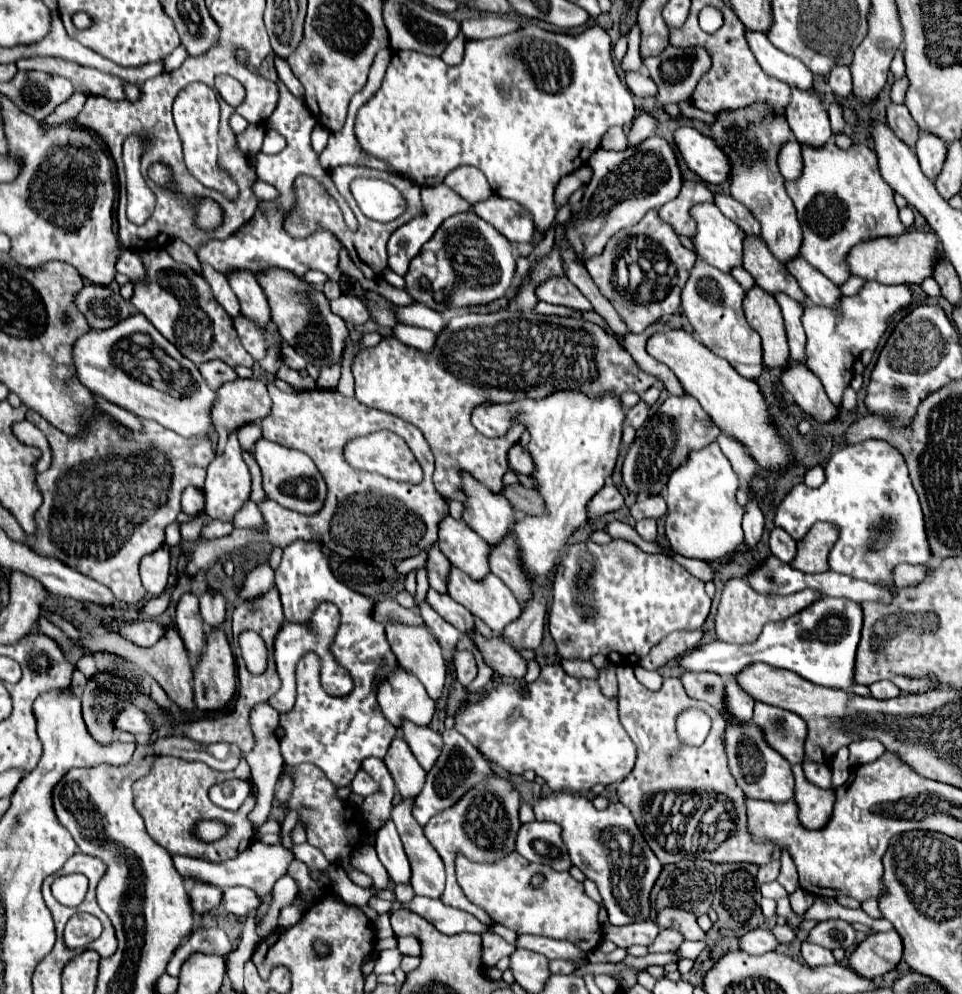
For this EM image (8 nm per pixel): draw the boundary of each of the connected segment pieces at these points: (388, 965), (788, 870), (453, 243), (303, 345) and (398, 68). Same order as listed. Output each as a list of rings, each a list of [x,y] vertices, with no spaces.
[[[395,937],[381,939],[377,943],[377,949],[379,949],[379,957],[377,957],[377,963],[375,963],[375,975],[393,973],[399,967],[399,961],[401,961],[401,953],[397,949]]]
[[[787,851],[781,853],[781,873],[779,873],[777,881],[788,894],[792,894],[799,888],[797,869],[795,869],[795,865],[793,865],[793,861],[791,861]]]
[[[463,211],[445,219],[431,241],[425,243],[423,251],[431,251],[431,265],[417,255],[403,279],[409,297],[427,305],[429,309],[441,311],[443,307],[461,309],[487,305],[495,299],[501,299],[511,287],[515,273],[511,243],[473,211]]]
[[[279,267],[263,269],[255,277],[267,297],[271,321],[275,321],[281,337],[301,357],[305,357],[305,361],[313,363],[315,367],[341,361],[341,351],[345,347],[345,341],[349,339],[349,331],[345,321],[329,309],[329,299],[325,297],[323,291],[315,289],[311,283],[303,281],[295,273],[289,273]]]
[[[594,25],[576,36],[545,31],[541,27],[519,27],[515,33],[507,33],[507,35],[495,37],[495,39],[467,41],[463,63],[459,63],[455,67],[447,65],[441,57],[429,57],[429,55],[419,53],[419,51],[393,51],[387,73],[385,73],[385,79],[381,83],[381,89],[365,105],[361,105],[361,109],[357,111],[357,119],[355,119],[357,143],[369,157],[385,161],[389,173],[405,177],[405,179],[413,181],[415,185],[419,185],[419,187],[439,185],[439,183],[443,183],[443,177],[451,169],[455,169],[459,165],[473,165],[473,167],[481,169],[485,173],[485,177],[491,185],[491,191],[495,195],[505,197],[505,199],[513,199],[519,205],[523,205],[529,211],[529,215],[533,217],[535,231],[545,235],[553,227],[553,219],[555,219],[553,187],[559,183],[559,179],[565,177],[567,173],[573,173],[575,169],[587,165],[591,153],[599,147],[599,141],[607,133],[609,127],[613,127],[613,125],[619,125],[619,127],[629,125],[631,127],[631,123],[633,123],[633,117],[635,117],[633,95],[627,89],[627,85],[621,83],[621,79],[617,77],[617,71],[613,67],[613,59],[611,59],[609,49],[611,49],[609,33],[603,27]]]

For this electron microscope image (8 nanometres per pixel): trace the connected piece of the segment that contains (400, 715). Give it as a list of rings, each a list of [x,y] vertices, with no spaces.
[[[397,665],[387,679],[377,685],[377,701],[383,715],[395,725],[401,725],[401,719],[409,719],[417,725],[429,725],[435,701],[427,695],[421,681]]]

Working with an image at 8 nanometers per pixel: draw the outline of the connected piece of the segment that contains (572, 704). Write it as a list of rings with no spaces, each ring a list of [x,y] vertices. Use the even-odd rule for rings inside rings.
[[[545,665],[541,667],[541,675],[539,679],[535,679],[533,683],[507,683],[507,681],[499,681],[495,683],[495,687],[491,687],[491,691],[485,691],[481,699],[477,701],[465,701],[461,703],[461,707],[457,709],[455,713],[455,729],[465,735],[491,763],[495,763],[497,767],[509,771],[511,775],[521,775],[523,771],[531,769],[535,771],[539,777],[545,779],[545,783],[553,789],[553,791],[571,791],[571,793],[585,793],[589,791],[589,787],[597,785],[597,783],[603,783],[603,785],[611,785],[615,781],[621,781],[627,777],[627,773],[633,769],[635,765],[635,757],[637,757],[637,749],[633,745],[633,741],[629,739],[627,731],[623,729],[621,721],[619,721],[619,715],[617,715],[617,699],[611,699],[611,697],[605,697],[599,689],[599,683],[597,679],[577,679],[577,677],[571,677],[563,671],[561,665]]]

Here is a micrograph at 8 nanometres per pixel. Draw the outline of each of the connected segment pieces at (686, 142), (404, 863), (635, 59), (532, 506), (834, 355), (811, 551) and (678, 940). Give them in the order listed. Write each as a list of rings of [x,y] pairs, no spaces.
[[[679,127],[673,133],[673,141],[687,167],[705,183],[719,185],[727,181],[727,157],[709,137],[693,127]]]
[[[385,819],[383,825],[377,829],[375,849],[377,849],[381,863],[389,871],[391,881],[393,883],[409,883],[409,877],[411,877],[409,861],[407,861],[407,855],[403,851],[401,839],[397,835],[395,823],[391,819]]]
[[[635,23],[629,31],[629,49],[621,61],[621,69],[623,69],[623,73],[627,73],[627,71],[637,71],[641,65],[643,63],[639,59],[639,27]]]
[[[521,483],[503,485],[501,495],[511,503],[517,513],[543,513],[543,499],[535,489],[529,489]]]
[[[867,281],[857,295],[841,297],[837,305],[821,307],[809,303],[803,313],[803,329],[807,333],[805,365],[821,379],[827,397],[833,405],[841,405],[843,389],[851,383],[853,363],[865,349],[877,349],[883,333],[887,331],[889,317],[913,301],[909,285],[881,285]]]
[[[813,525],[805,533],[805,537],[797,541],[797,557],[791,565],[803,573],[829,571],[827,557],[838,535],[838,529],[834,525]]]
[[[663,929],[663,931],[659,931],[657,939],[647,949],[651,953],[669,953],[669,951],[675,951],[681,943],[683,943],[681,933],[673,931],[673,929]]]

